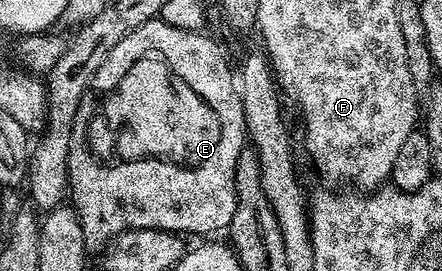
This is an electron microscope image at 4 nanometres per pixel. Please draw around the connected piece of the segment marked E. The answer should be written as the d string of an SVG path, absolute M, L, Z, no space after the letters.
M162 19L151 20L138 30L127 32L110 50L110 54L98 66L98 70L88 81L88 88L80 100L76 117L72 123L72 141L68 155L68 186L70 204L76 209L80 219L84 246L89 253L103 253L108 245L122 232L133 228L161 228L167 232L189 234L188 232L220 232L229 227L236 209L236 167L238 154L246 146L246 129L244 127L244 111L240 101L240 90L234 68L228 65L224 52L216 40L211 40L204 32L178 30Z

